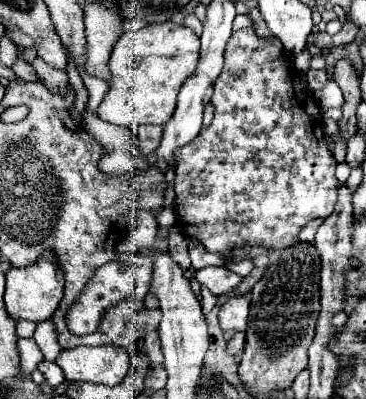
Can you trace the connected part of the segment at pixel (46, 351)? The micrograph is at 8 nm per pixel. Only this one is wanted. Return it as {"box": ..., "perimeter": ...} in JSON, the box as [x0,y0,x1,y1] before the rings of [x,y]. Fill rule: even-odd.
{"box":[34,319,62,361],"perimeter":[[[46,319],[44,323],[38,323],[36,333],[34,333],[34,341],[40,345],[45,360],[54,361],[62,353],[62,347],[58,343],[56,325],[52,323],[52,319]]]}

